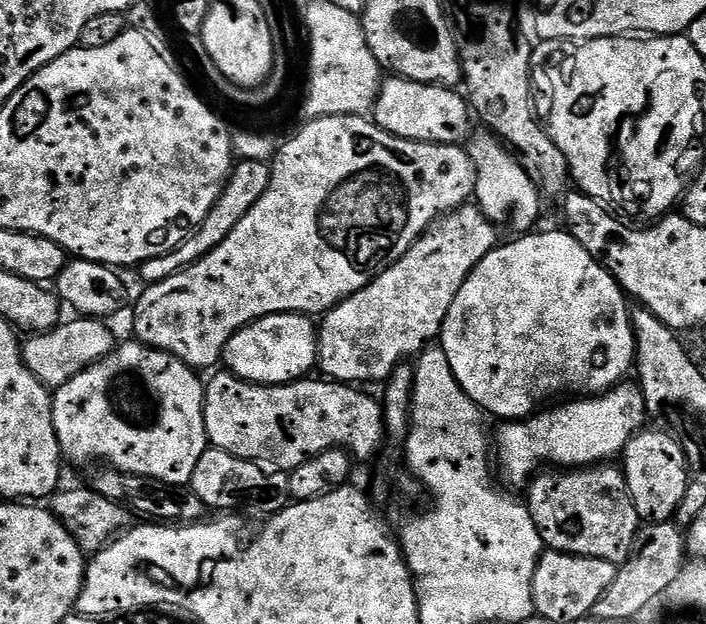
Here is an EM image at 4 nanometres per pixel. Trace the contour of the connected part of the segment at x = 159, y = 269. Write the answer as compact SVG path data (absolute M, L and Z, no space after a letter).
M240 160L233 167L227 186L222 190L218 200L214 202L214 208L210 210L210 214L206 214L206 222L202 222L200 229L193 231L192 236L185 238L173 252L167 252L165 256L158 258L150 258L146 263L139 265L138 272L144 279L143 283L149 285L162 282L175 272L187 268L195 260L202 259L210 250L214 250L214 246L218 246L218 242L222 242L222 238L226 238L226 234L230 234L230 230L234 230L234 226L238 226L242 218L246 218L246 210L250 210L250 206L254 206L254 202L262 198L270 182L271 173L271 167L263 160Z

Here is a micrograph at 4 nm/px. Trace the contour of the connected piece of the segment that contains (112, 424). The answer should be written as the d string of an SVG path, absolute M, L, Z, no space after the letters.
M121 343L106 358L55 389L52 413L61 453L80 464L100 460L96 462L124 472L188 484L198 458L210 447L204 421L205 381L177 356L131 343Z

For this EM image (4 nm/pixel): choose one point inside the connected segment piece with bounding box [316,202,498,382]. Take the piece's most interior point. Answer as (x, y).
(395, 317)

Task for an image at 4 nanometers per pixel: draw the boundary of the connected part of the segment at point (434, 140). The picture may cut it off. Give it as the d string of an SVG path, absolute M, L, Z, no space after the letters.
M389 75L376 96L374 123L390 135L413 140L415 144L463 145L473 131L474 113L467 99L456 91L452 86L423 84L405 76Z

